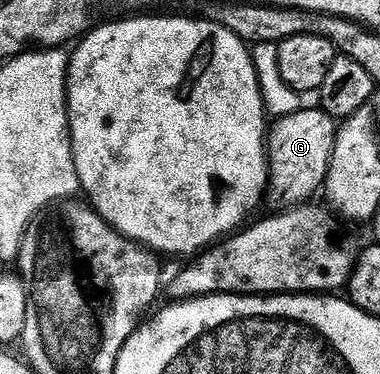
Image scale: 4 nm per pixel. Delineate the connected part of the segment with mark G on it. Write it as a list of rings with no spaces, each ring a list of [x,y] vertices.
[[[302,108],[299,112],[295,112],[291,116],[287,116],[286,118],[278,118],[276,121],[272,123],[271,129],[267,134],[267,153],[269,155],[269,185],[267,187],[267,202],[270,202],[271,205],[277,206],[278,211],[288,210],[291,206],[299,206],[310,201],[309,198],[313,193],[320,191],[325,184],[325,177],[329,175],[329,161],[331,160],[331,156],[333,155],[333,149],[335,148],[335,144],[337,143],[337,132],[339,129],[338,119],[333,118],[328,114],[327,111],[322,108],[315,108],[315,110],[309,110],[309,108]]]

